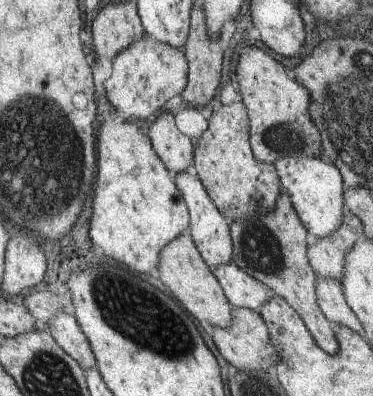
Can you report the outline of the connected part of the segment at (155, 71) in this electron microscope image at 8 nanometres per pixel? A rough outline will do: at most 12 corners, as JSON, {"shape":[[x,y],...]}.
{"shape":[[146,36],[113,62],[110,107],[147,127],[187,89],[185,48]]}

